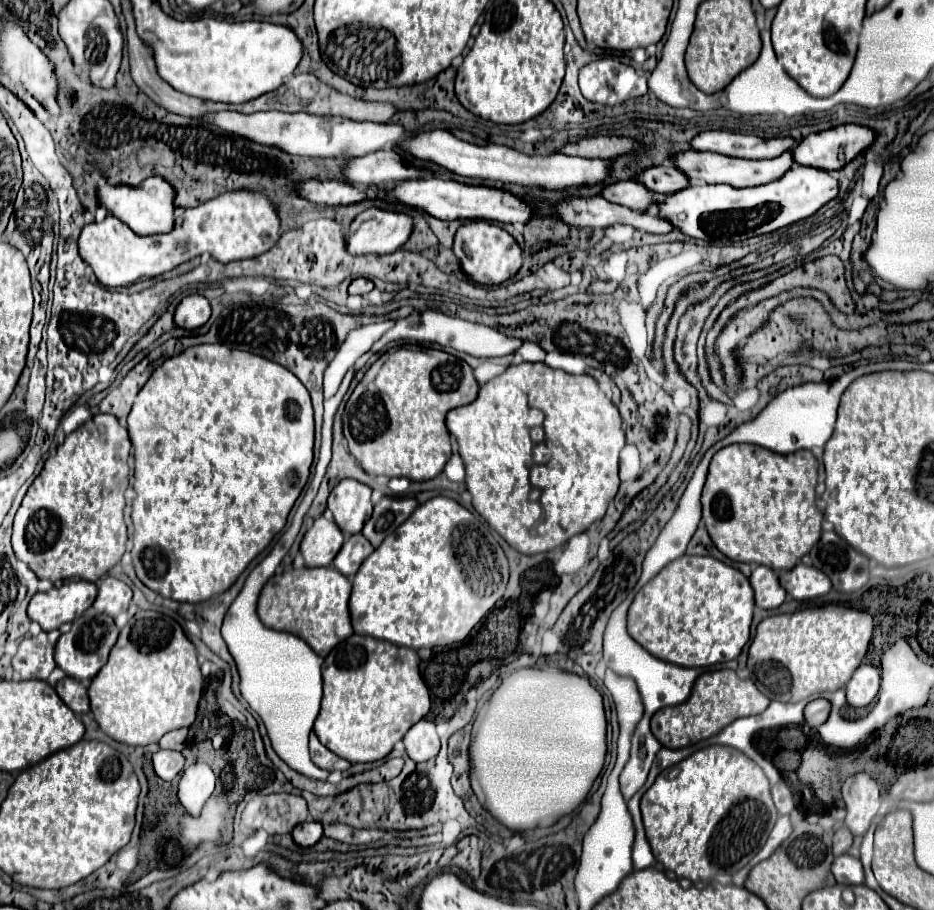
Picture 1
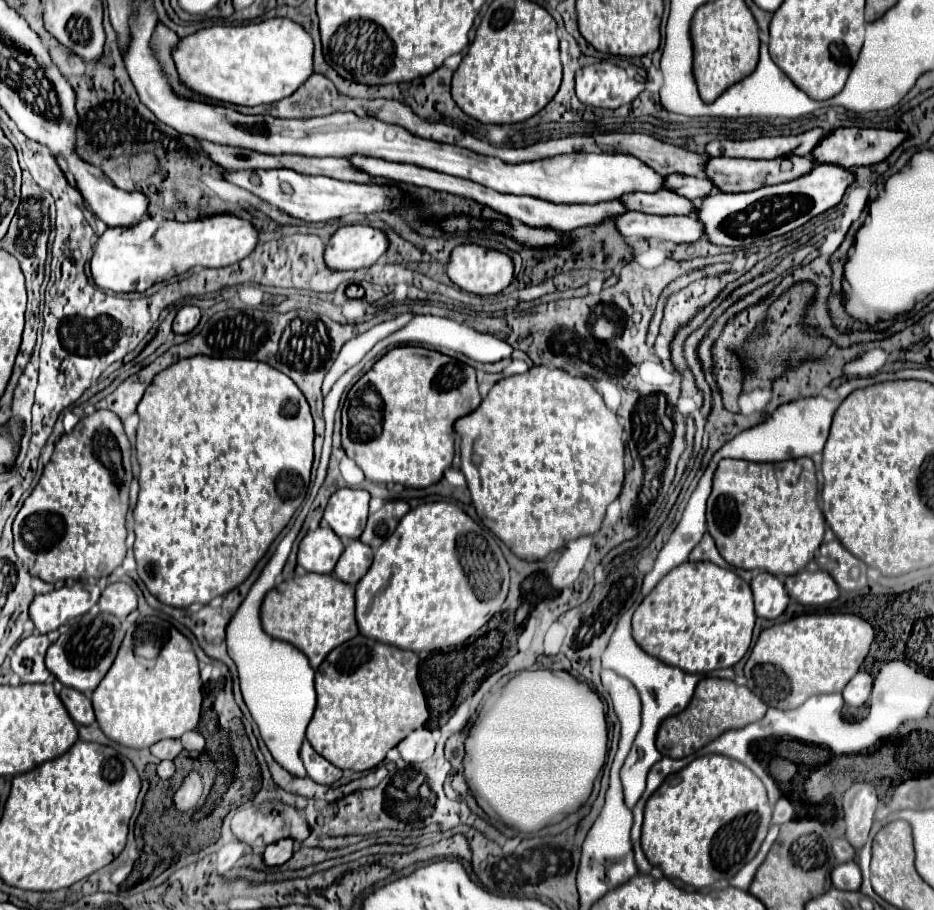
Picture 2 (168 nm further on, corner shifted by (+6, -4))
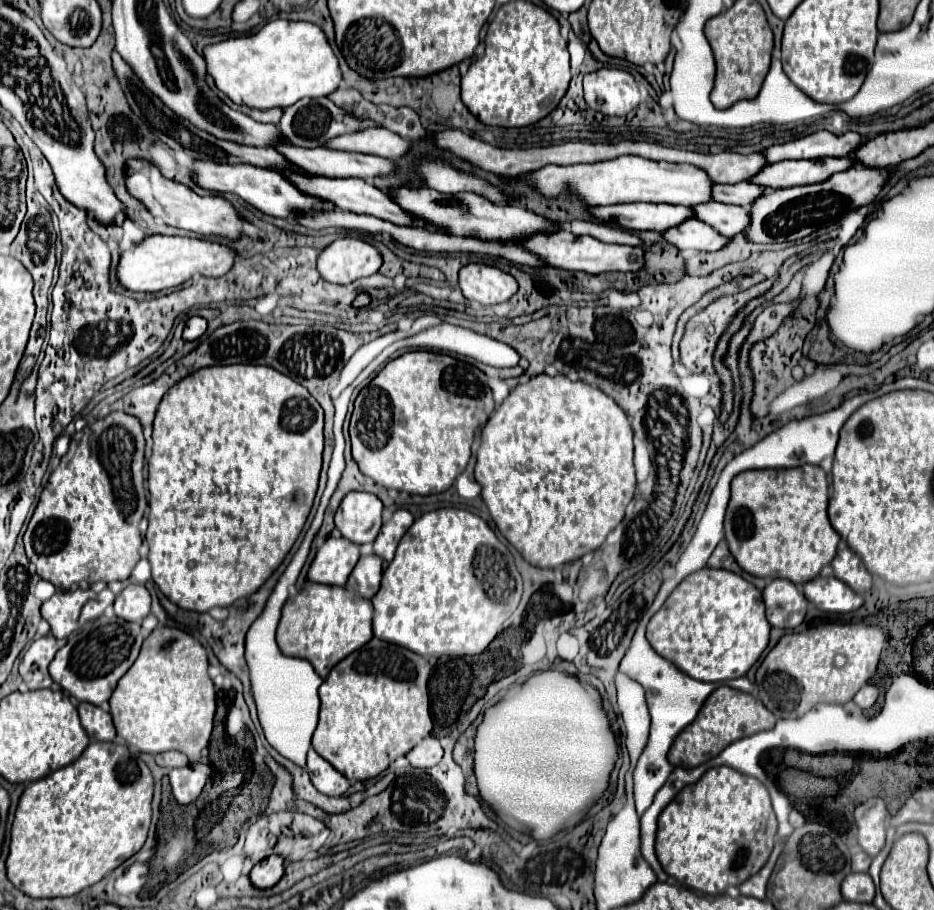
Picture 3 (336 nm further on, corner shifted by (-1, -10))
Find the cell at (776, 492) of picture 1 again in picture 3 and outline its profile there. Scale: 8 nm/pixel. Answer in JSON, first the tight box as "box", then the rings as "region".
{"box":[724,465,840,585],"region":[[[804,465],[792,469],[760,469],[760,471],[744,471],[732,481],[732,499],[726,511],[724,531],[730,551],[738,565],[756,577],[782,577],[802,585],[810,579],[816,579],[820,571],[836,557],[836,547],[840,535],[832,529],[828,521],[828,479],[822,467]]]}

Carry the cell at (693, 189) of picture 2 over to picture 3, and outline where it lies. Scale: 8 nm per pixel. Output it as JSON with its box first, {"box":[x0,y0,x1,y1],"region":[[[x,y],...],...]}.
{"box":[714,181,766,207],"region":[[[746,181],[736,185],[714,185],[714,201],[750,207],[764,191],[766,191],[764,185],[746,183]]]}

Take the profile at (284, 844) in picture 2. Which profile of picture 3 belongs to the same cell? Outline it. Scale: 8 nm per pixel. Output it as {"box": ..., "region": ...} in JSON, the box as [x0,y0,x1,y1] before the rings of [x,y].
{"box":[250,857,284,889],"region":[[[266,857],[250,871],[250,883],[256,889],[268,889],[280,881],[284,873],[284,863],[280,857]]]}

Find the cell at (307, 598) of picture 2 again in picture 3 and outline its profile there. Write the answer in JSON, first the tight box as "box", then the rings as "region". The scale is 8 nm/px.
{"box":[278,583,372,679],"region":[[[310,583],[282,609],[278,625],[278,647],[284,655],[306,659],[316,673],[326,679],[330,669],[372,639],[372,601],[358,597],[348,587]]]}

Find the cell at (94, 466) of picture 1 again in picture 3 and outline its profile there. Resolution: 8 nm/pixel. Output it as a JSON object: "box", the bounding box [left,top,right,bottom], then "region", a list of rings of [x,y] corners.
{"box":[24,411,146,590],"region":[[[112,411],[110,415],[96,419],[82,431],[74,433],[68,453],[62,457],[56,471],[50,475],[44,491],[40,495],[38,507],[24,533],[24,547],[28,559],[36,565],[38,575],[58,589],[68,590],[70,585],[86,581],[92,585],[96,581],[124,581],[130,577],[132,569],[140,559],[140,529],[138,523],[146,509],[144,489],[142,489],[142,469],[144,469],[144,435],[142,425],[134,415],[124,411]]]}

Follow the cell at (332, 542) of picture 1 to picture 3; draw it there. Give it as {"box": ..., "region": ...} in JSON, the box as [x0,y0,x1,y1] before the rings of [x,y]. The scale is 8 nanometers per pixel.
{"box":[308,537,360,587],"region":[[[328,537],[310,565],[308,579],[314,583],[342,587],[346,585],[358,559],[360,549],[356,543],[350,543],[344,537]]]}

